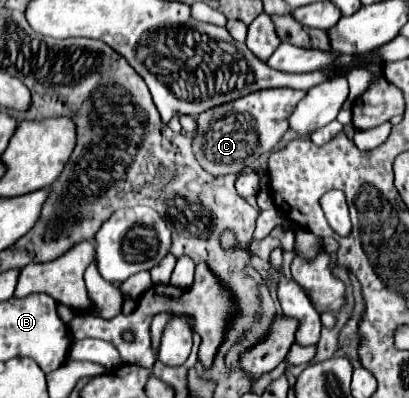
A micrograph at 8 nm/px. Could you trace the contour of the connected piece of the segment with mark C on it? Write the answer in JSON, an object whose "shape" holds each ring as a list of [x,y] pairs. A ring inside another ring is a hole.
{"shape":[[[271,88],[265,92],[253,92],[233,104],[211,108],[197,118],[197,134],[193,138],[193,152],[199,164],[211,174],[239,174],[265,152],[273,150],[281,136],[289,130],[289,116],[305,96],[303,90]]]}

